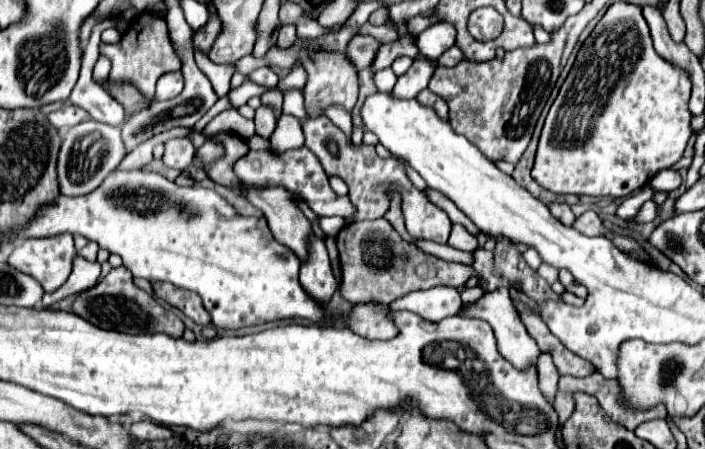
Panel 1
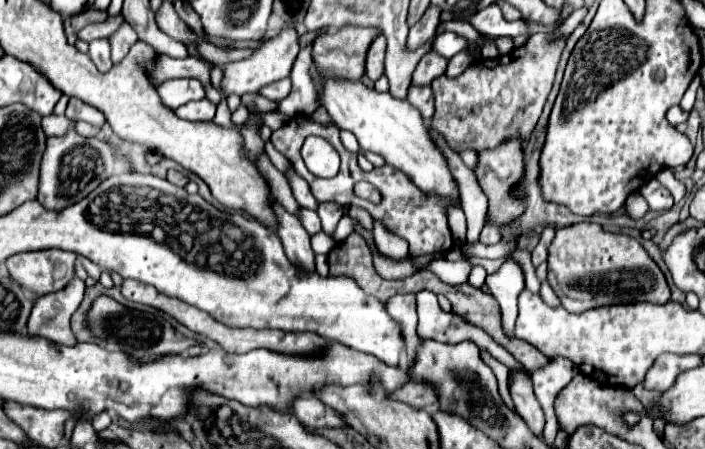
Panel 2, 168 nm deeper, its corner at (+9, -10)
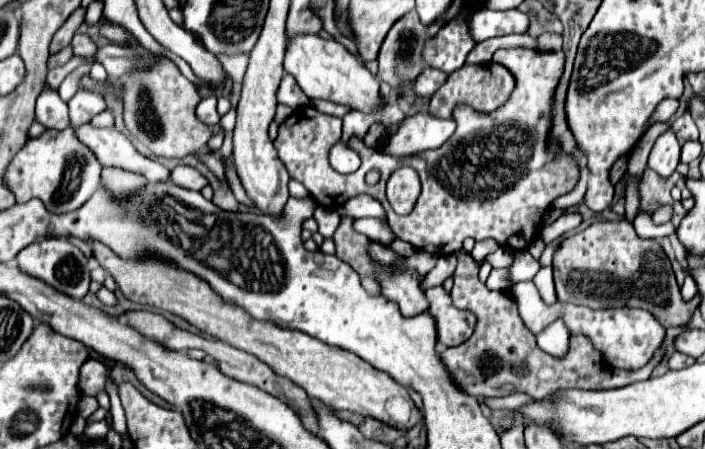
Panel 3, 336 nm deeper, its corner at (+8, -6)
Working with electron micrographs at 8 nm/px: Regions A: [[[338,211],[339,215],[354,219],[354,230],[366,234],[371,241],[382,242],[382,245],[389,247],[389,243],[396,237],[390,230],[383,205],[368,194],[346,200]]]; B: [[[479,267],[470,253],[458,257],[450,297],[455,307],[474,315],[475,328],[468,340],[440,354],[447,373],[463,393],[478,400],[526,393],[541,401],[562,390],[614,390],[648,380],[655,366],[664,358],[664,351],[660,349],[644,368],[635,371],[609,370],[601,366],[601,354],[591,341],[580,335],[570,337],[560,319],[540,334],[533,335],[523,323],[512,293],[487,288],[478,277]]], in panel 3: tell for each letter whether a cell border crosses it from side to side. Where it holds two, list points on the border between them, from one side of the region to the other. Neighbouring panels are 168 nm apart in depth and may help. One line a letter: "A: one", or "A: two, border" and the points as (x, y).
A: two, border (354, 219), (372, 216), (387, 223)
B: two, border (536, 335), (536, 343), (542, 349), (558, 358), (566, 353), (570, 337)

